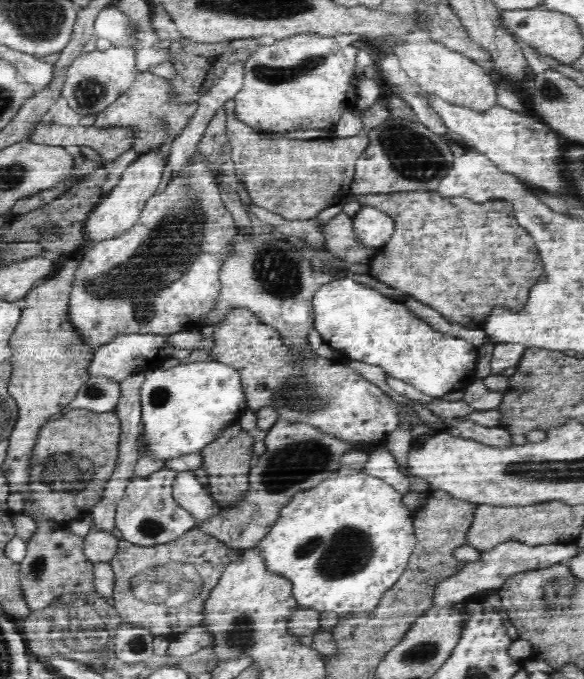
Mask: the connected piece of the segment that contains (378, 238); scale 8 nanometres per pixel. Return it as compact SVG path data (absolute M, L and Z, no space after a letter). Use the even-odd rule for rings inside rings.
M362 206L360 212L353 218L354 236L363 248L379 250L394 235L395 227L387 218L385 212L370 206Z

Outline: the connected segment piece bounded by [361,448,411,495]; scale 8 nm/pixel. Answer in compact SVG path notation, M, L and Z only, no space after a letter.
M376 449L367 455L363 473L380 478L403 495L410 492L410 481L400 471L395 456L386 449Z

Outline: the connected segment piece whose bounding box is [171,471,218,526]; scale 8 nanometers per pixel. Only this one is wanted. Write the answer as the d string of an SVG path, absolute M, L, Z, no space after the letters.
M192 471L176 473L171 490L174 500L194 515L196 526L218 513L213 496L198 482Z

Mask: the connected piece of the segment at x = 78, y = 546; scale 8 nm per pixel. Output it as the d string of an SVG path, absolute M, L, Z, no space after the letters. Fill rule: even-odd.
M30 518L36 521L36 532L32 532L30 540L26 540L26 556L18 563L20 589L30 610L42 610L62 594L95 593L93 563L83 553L84 539L57 521Z

